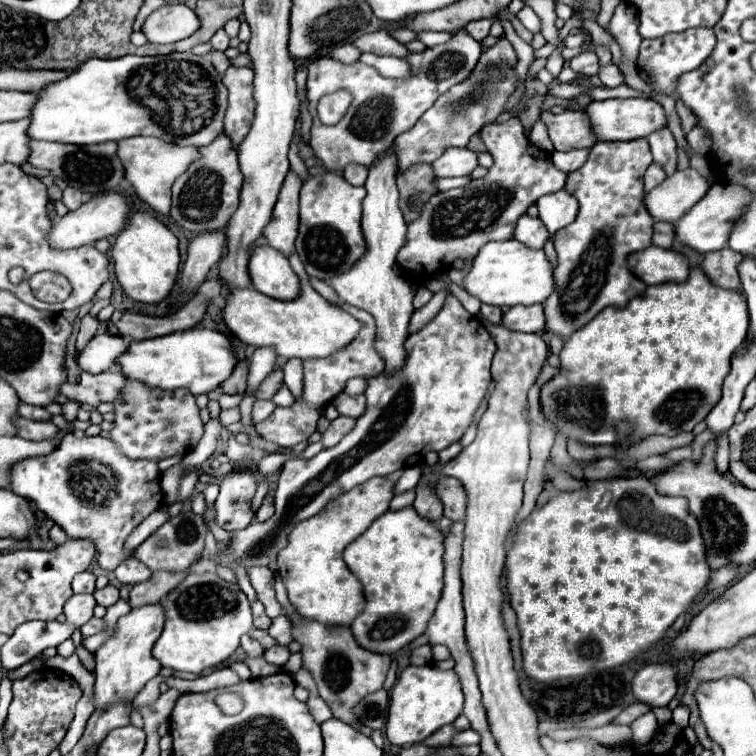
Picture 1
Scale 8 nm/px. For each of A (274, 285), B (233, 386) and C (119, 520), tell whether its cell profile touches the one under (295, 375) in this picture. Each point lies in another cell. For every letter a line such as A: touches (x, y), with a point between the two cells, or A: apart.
A: apart
B: apart
C: apart

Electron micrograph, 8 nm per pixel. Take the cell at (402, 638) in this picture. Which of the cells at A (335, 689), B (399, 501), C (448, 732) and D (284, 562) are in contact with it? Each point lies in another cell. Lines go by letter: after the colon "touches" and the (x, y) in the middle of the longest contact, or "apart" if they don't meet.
A: touches (365, 647)
B: touches (400, 507)
C: apart
D: touches (351, 570)

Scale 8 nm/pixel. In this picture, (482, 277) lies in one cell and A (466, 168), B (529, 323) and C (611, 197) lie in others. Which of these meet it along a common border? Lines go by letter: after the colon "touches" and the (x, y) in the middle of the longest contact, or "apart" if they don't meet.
A: apart
B: touches (526, 304)
C: touches (553, 286)

